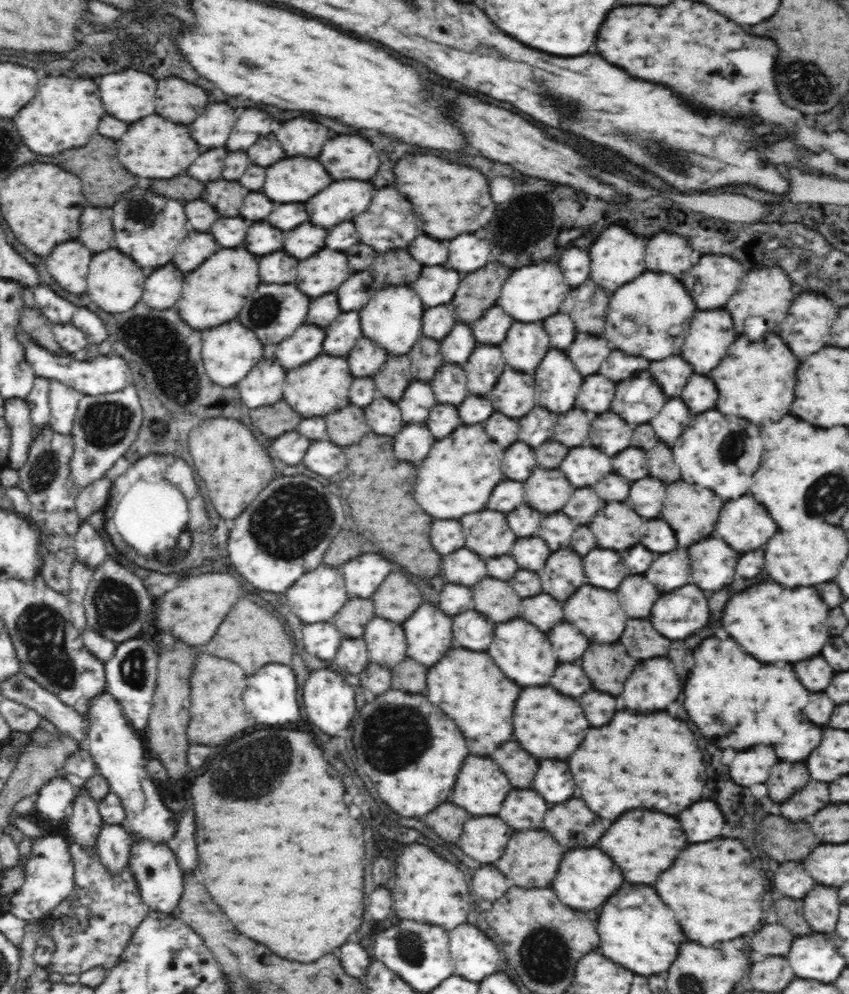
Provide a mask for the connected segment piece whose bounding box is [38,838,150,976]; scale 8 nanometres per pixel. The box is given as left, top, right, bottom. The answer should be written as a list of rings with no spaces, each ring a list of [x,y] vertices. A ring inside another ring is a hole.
[[[71,838],[69,839],[68,850],[71,851],[72,861],[74,861],[75,889],[66,900],[38,921],[38,927],[42,931],[42,936],[50,936],[56,945],[50,962],[54,971],[80,976],[83,971],[100,966],[107,972],[120,962],[120,956],[131,941],[132,933],[150,914],[150,910],[141,900],[141,894],[129,867],[122,870],[120,874],[110,874],[102,866],[96,850],[83,850]]]

